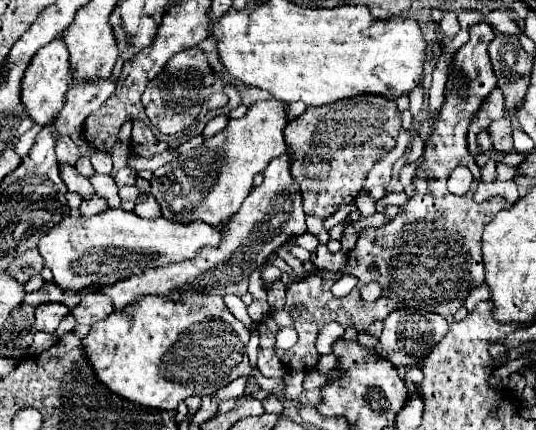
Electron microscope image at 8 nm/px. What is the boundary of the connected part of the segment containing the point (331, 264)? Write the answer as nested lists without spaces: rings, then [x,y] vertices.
[[[318,246],[314,252],[312,252],[312,258],[310,258],[314,264],[316,264],[316,268],[320,268],[320,270],[336,270],[336,272],[340,272],[340,270],[344,270],[344,266],[346,266],[346,254],[344,252],[336,252],[336,254],[332,254],[326,246]]]

